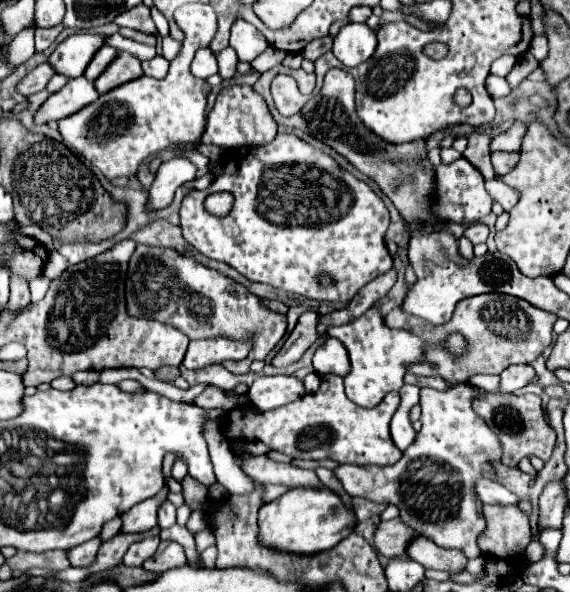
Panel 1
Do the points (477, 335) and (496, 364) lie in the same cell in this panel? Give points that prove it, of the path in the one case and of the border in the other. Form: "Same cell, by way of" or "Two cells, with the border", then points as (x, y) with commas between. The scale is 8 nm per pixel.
Same cell, by way of (488, 348)

